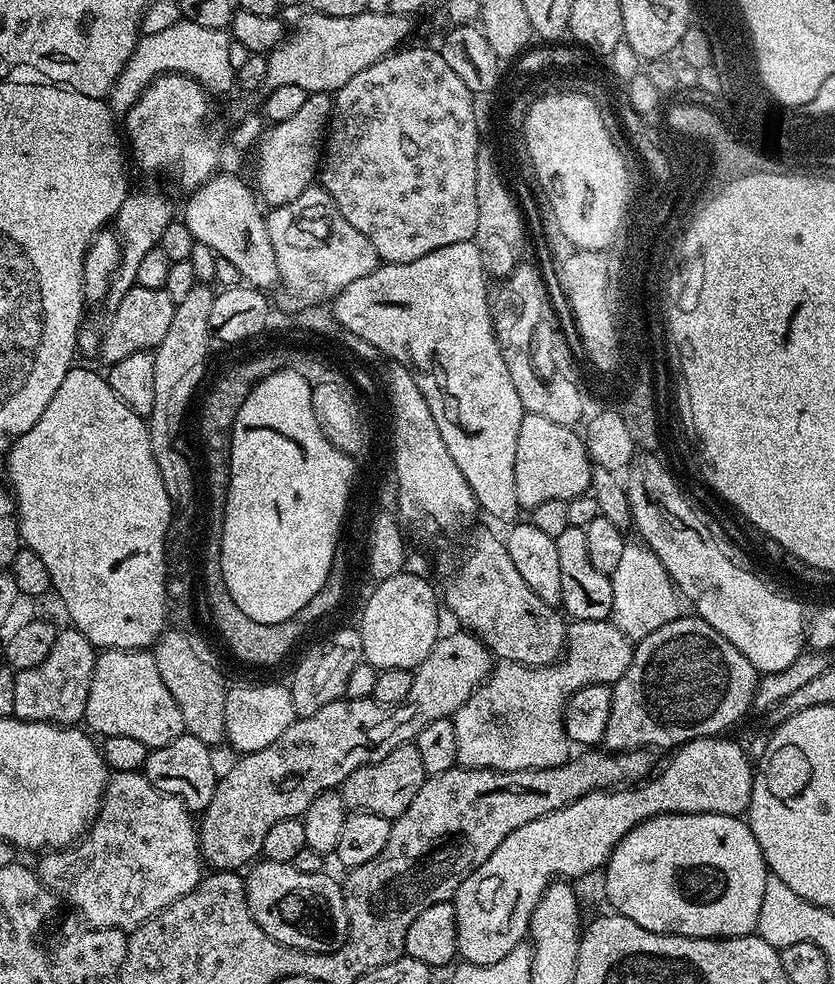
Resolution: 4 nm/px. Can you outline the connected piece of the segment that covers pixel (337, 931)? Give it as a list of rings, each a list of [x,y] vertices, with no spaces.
[[[265,859],[253,863],[250,871],[244,882],[244,897],[254,922],[258,922],[270,938],[307,952],[333,952],[346,942],[346,898],[339,879],[328,876],[327,871],[302,874],[292,863]]]

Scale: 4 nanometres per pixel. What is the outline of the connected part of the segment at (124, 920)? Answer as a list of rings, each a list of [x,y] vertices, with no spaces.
[[[143,771],[111,773],[108,777],[108,785],[104,788],[104,797],[100,803],[100,809],[88,831],[85,832],[71,848],[65,848],[63,850],[48,850],[45,851],[39,859],[40,858],[38,875],[41,882],[44,883],[47,888],[52,889],[57,897],[63,898],[66,901],[66,904],[66,899],[68,899],[69,905],[67,904],[67,907],[69,909],[72,907],[73,910],[77,912],[73,913],[75,913],[75,915],[90,928],[123,928],[125,930],[137,928],[142,922],[146,922],[150,917],[159,914],[163,908],[170,906],[178,898],[190,894],[190,890],[194,890],[194,886],[200,884],[202,873],[206,868],[200,854],[200,833],[193,813],[189,812],[187,806],[185,806],[178,798],[174,798],[170,794],[162,794],[159,792],[159,790],[157,790],[157,788],[154,787],[146,777],[144,777]]]

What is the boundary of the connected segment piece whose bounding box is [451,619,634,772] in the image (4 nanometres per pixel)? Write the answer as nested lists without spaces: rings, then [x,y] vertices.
[[[578,620],[568,624],[568,642],[564,655],[555,664],[541,668],[531,668],[525,664],[500,662],[492,669],[487,680],[480,685],[468,701],[451,717],[454,722],[454,734],[458,738],[457,765],[462,768],[489,768],[499,772],[514,770],[538,770],[567,764],[570,759],[570,741],[564,729],[564,708],[568,700],[578,691],[591,684],[613,685],[626,666],[632,661],[633,641],[628,639],[618,626],[606,620]]]

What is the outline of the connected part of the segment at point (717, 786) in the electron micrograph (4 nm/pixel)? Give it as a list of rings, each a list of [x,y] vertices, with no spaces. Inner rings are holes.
[[[703,736],[701,740],[692,740],[689,744],[682,744],[679,748],[675,749],[671,753],[672,756],[664,764],[664,769],[653,771],[652,775],[648,777],[647,780],[641,780],[639,784],[633,784],[631,786],[621,786],[619,788],[614,788],[611,790],[605,790],[603,792],[591,792],[586,794],[582,798],[578,798],[574,802],[570,802],[566,806],[562,806],[562,810],[554,810],[550,814],[546,814],[542,818],[534,818],[534,822],[526,822],[526,826],[518,826],[518,830],[514,830],[514,834],[506,834],[506,839],[503,840],[502,846],[498,846],[498,850],[494,850],[494,854],[490,854],[490,858],[486,858],[486,862],[482,862],[482,866],[478,866],[473,870],[473,872],[467,876],[466,879],[458,886],[456,895],[451,901],[454,906],[454,914],[456,915],[456,951],[458,953],[459,959],[465,964],[477,964],[478,966],[486,966],[490,962],[498,962],[498,958],[506,958],[506,954],[510,954],[510,950],[514,950],[517,946],[525,943],[526,937],[528,936],[528,927],[530,926],[530,918],[534,914],[534,910],[538,906],[538,902],[542,898],[542,894],[546,889],[548,889],[549,884],[557,878],[573,878],[572,876],[584,876],[587,872],[592,872],[597,868],[597,870],[603,869],[607,865],[608,857],[612,855],[612,848],[616,845],[620,839],[635,826],[635,824],[641,824],[644,820],[649,820],[651,816],[661,816],[667,812],[677,812],[678,814],[726,814],[727,816],[740,816],[741,814],[747,813],[748,803],[750,802],[750,794],[752,793],[752,778],[754,775],[754,764],[749,757],[749,753],[746,751],[745,745],[743,743],[735,744],[732,740],[724,740],[728,738],[721,738],[720,736]]]

